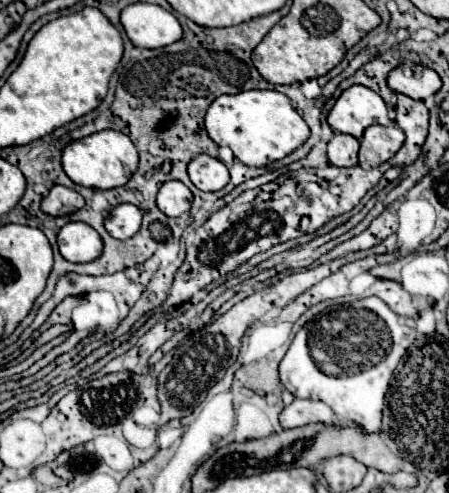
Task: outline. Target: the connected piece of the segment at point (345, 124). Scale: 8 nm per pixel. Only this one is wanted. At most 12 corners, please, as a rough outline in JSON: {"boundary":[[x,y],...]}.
{"boundary":[[352,85],[328,113],[334,131],[360,139],[374,123],[390,125],[376,91]]}

